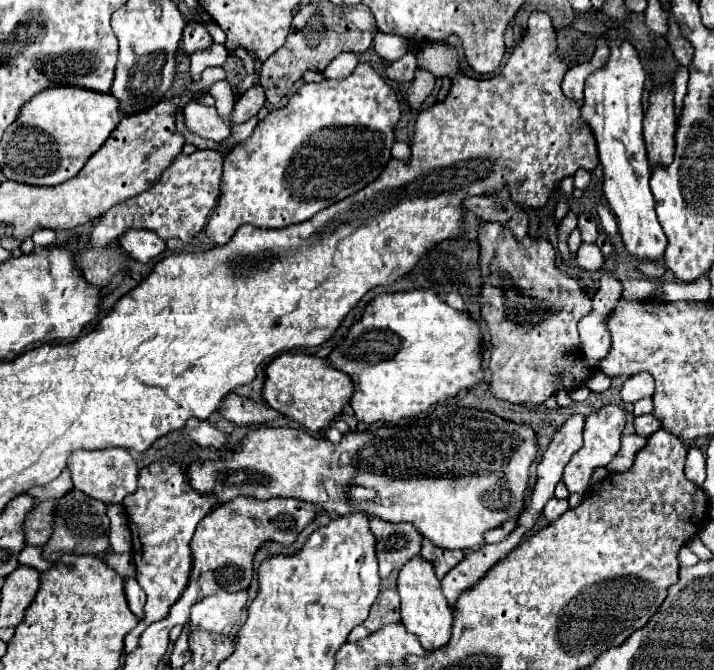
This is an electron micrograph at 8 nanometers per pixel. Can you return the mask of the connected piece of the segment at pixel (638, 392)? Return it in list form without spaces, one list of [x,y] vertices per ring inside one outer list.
[[[639,373],[639,375],[629,377],[629,379],[623,383],[621,399],[623,399],[625,403],[635,403],[635,401],[639,401],[639,399],[651,397],[653,391],[655,391],[653,377],[651,377],[649,373]]]

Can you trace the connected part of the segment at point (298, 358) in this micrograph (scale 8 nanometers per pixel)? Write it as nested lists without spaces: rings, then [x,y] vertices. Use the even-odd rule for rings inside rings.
[[[283,353],[267,367],[267,379],[263,385],[263,399],[269,407],[285,415],[287,419],[307,427],[309,431],[321,431],[333,423],[353,395],[351,377],[333,369],[327,359],[319,359],[305,353]]]

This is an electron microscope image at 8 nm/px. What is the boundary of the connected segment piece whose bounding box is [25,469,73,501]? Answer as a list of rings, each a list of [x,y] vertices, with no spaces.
[[[65,469],[57,479],[53,479],[53,483],[47,483],[47,485],[41,485],[41,487],[31,487],[25,493],[33,495],[35,501],[47,501],[47,499],[59,499],[71,489],[73,489],[71,475],[69,475],[69,469]]]

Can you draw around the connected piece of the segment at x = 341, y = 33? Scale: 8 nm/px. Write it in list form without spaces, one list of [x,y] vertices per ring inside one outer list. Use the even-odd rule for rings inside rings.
[[[319,1],[319,3],[309,3],[297,9],[293,17],[291,31],[287,35],[285,45],[273,53],[273,57],[265,59],[261,65],[259,73],[259,83],[265,89],[267,101],[271,105],[283,103],[289,95],[295,83],[301,79],[301,75],[311,69],[311,71],[323,71],[331,59],[335,59],[343,51],[355,51],[363,53],[369,49],[373,43],[373,37],[377,33],[377,27],[373,25],[371,13],[361,7],[337,7],[331,1]],[[359,13],[359,17],[357,17]],[[359,21],[359,23],[357,23]],[[271,61],[277,67],[271,67]]]

